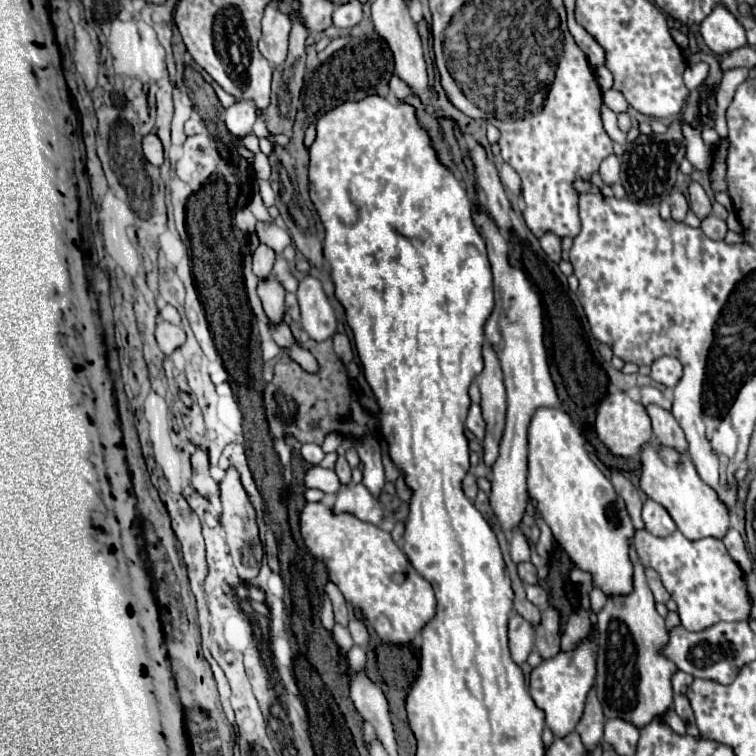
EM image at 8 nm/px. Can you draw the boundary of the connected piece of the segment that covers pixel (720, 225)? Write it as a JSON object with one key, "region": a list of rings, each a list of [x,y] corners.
{"region":[[[708,215],[706,219],[702,219],[702,231],[710,237],[710,239],[724,239],[726,235],[726,223],[714,215]]]}

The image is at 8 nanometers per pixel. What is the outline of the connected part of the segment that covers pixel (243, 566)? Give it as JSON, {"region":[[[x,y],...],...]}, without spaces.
{"region":[[[228,467],[226,477],[220,481],[220,499],[222,499],[222,519],[220,525],[226,531],[226,541],[230,547],[230,555],[234,559],[234,567],[238,569],[238,575],[242,581],[250,581],[260,571],[260,561],[264,555],[262,543],[258,539],[258,525],[256,525],[256,511],[254,505],[240,481],[240,473],[236,467]]]}

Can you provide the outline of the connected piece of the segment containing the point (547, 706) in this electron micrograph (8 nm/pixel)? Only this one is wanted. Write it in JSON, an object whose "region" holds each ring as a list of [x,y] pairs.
{"region":[[[592,635],[584,637],[576,649],[558,653],[556,657],[542,661],[530,673],[530,695],[534,703],[546,713],[546,725],[552,729],[556,737],[568,735],[580,721],[584,711],[584,701],[588,691],[596,681],[596,641]]]}

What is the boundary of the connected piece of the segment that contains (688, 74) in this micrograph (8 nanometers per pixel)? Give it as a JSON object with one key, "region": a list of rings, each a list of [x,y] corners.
{"region":[[[696,63],[696,65],[688,65],[688,69],[684,71],[684,83],[686,87],[692,91],[696,87],[700,87],[704,83],[704,79],[708,77],[710,67],[706,63]]]}

